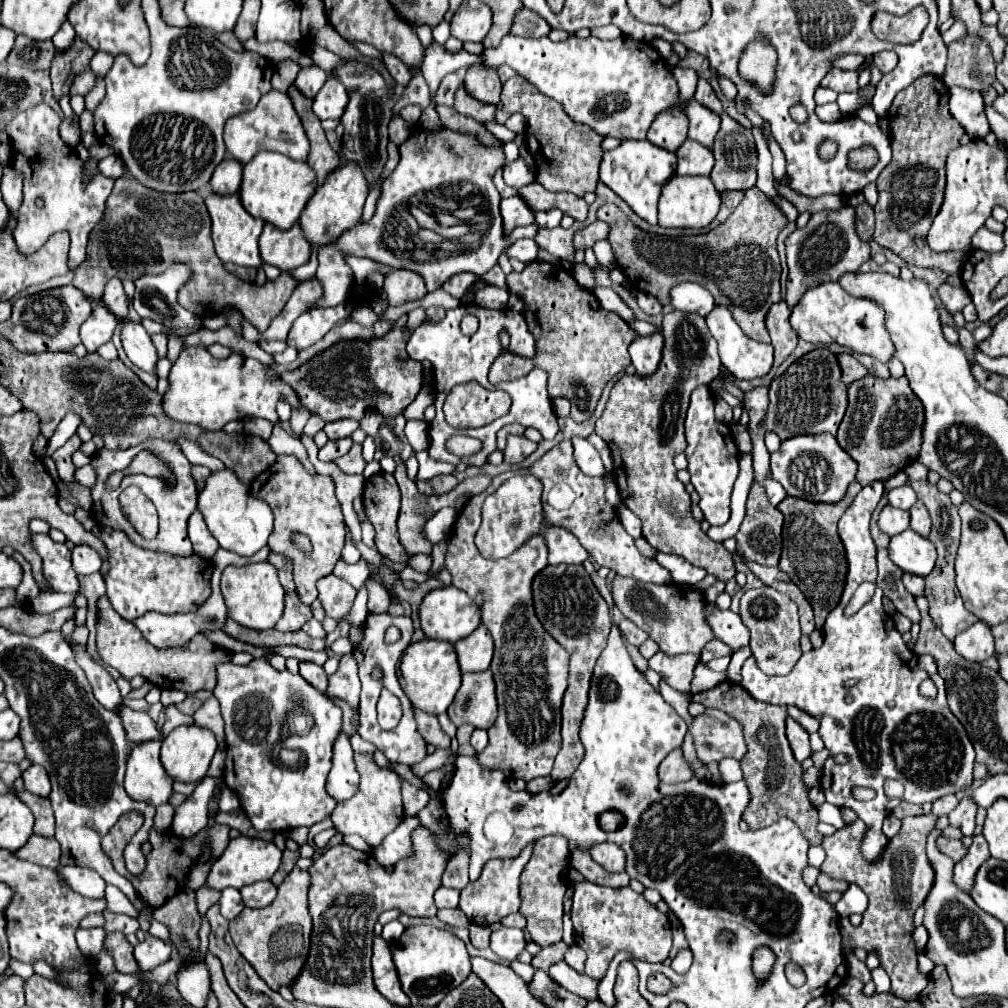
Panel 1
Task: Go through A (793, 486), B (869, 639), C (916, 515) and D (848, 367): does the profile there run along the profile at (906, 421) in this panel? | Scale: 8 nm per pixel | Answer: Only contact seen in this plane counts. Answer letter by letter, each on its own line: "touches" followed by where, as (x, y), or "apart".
A: touches (851, 457)
B: touches (873, 481)
C: apart
D: touches (857, 379)

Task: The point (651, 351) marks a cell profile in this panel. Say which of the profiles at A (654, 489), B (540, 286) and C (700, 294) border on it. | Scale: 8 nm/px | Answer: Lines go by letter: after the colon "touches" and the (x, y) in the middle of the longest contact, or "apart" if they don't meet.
A: touches (660, 357)
B: touches (628, 347)
C: apart

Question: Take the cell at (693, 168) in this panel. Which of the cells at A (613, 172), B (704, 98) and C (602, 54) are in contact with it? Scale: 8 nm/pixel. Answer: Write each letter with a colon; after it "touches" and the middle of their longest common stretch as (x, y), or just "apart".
A: touches (675, 163)
B: apart
C: touches (698, 141)

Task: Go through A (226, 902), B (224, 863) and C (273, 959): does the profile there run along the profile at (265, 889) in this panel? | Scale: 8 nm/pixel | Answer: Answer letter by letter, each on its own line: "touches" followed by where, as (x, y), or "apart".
A: touches (241, 897)
B: touches (254, 882)
C: touches (266, 905)

